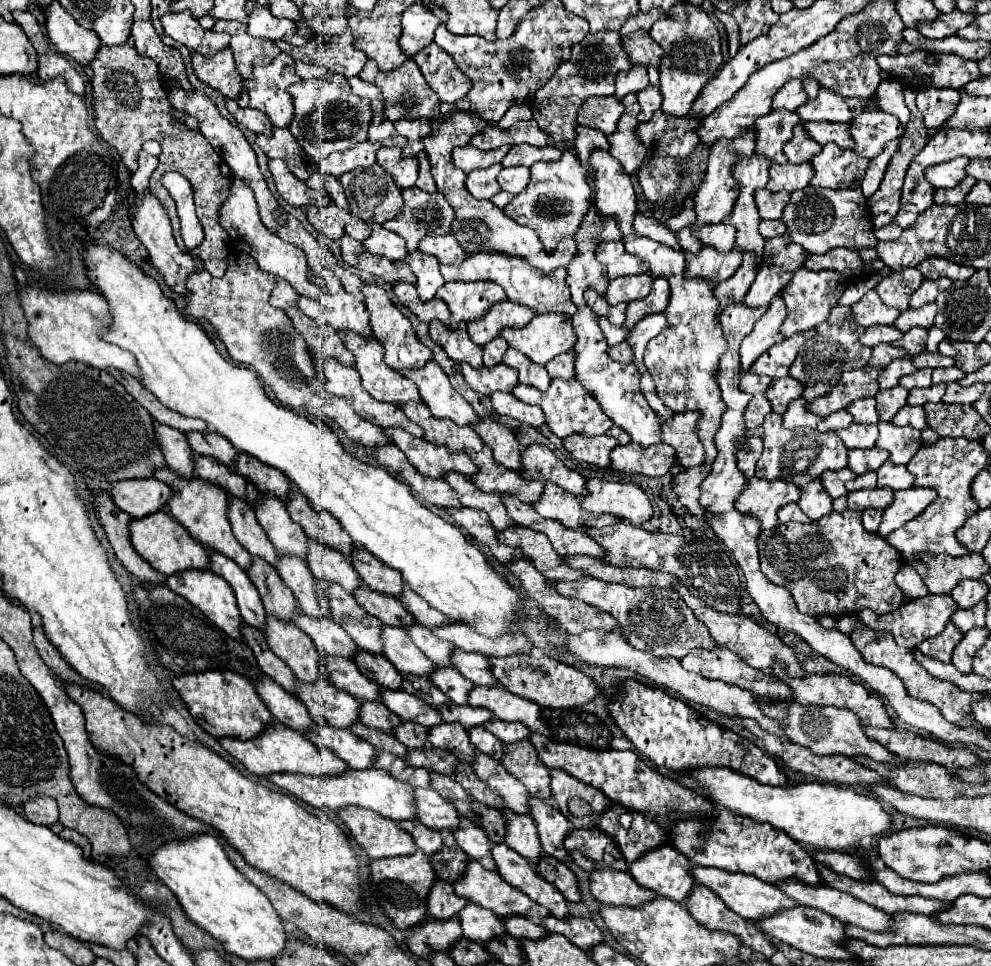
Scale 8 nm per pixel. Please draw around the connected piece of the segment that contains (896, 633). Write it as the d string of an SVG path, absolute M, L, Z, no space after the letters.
M928 594L928 596L924 596L924 598L914 598L910 604L900 606L900 608L894 610L894 612L888 612L888 614L878 616L878 614L874 614L872 610L860 610L860 612L856 614L856 618L862 620L862 622L864 622L866 626L870 626L872 630L886 630L886 632L890 632L890 634L894 636L894 640L896 640L898 646L904 646L904 648L914 650L914 648L916 648L918 644L922 644L926 638L938 636L938 634L946 628L950 616L952 616L956 610L958 610L958 604L954 602L954 598L952 598L950 594L940 594L940 596Z

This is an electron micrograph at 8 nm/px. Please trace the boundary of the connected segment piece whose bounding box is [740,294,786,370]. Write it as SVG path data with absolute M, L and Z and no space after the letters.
M776 294L768 310L764 312L764 316L754 324L754 330L742 340L742 346L740 346L742 370L750 370L752 362L778 340L784 318L786 318L786 306L782 302L782 296Z

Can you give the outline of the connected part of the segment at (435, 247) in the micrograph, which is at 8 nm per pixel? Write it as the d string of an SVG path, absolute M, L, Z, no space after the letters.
M452 234L448 236L426 236L420 242L420 252L432 254L440 260L440 264L458 264L462 258L466 258L466 252L460 248L456 238Z

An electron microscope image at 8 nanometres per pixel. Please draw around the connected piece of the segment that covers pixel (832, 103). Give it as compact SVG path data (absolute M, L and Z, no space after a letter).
M820 88L814 100L802 104L796 114L800 120L824 120L824 122L852 122L852 118L862 110L878 110L874 98L844 98L832 90Z

